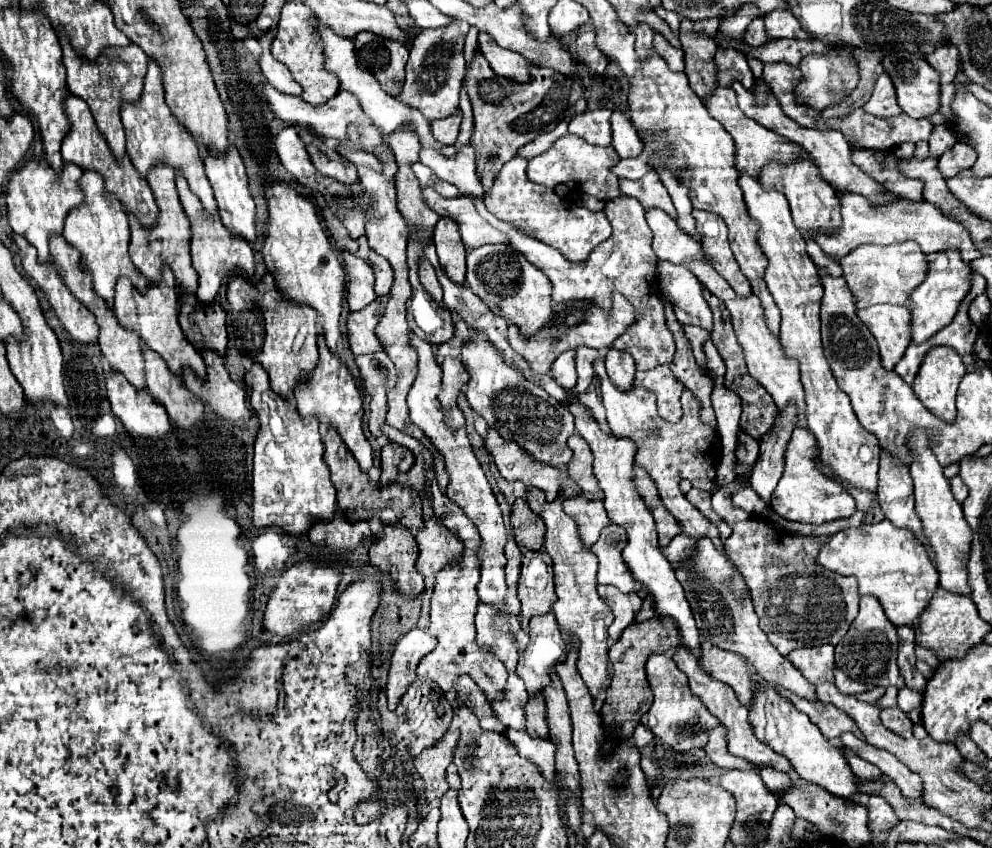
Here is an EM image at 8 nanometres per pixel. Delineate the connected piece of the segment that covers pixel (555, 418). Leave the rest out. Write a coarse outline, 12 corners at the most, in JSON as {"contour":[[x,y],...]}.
{"contour":[[482,333],[466,399],[506,441],[568,465],[568,405],[508,367]]}

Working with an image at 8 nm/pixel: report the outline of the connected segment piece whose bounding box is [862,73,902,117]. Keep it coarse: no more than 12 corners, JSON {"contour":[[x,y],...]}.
{"contour":[[886,73],[876,81],[870,101],[862,107],[876,117],[902,113]]}

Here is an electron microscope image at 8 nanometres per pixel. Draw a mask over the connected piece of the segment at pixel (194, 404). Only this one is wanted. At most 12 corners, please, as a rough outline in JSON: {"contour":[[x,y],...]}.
{"contour":[[144,347],[148,391],[172,425],[192,429],[204,405]]}

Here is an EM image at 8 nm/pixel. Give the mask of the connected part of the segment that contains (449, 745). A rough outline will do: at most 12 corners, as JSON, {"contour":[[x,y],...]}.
{"contour":[[458,729],[414,757],[426,785],[426,801],[446,791],[446,767],[458,743]]}

